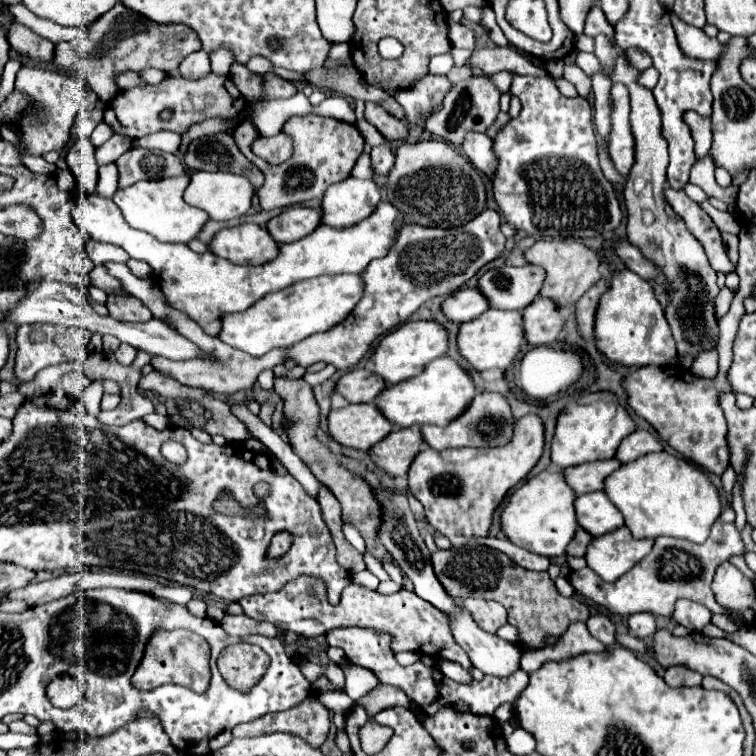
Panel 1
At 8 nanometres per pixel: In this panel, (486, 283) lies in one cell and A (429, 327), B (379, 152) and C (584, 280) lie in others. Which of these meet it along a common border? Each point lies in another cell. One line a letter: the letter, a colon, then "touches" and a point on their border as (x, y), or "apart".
A: apart
B: apart
C: touches (544, 272)

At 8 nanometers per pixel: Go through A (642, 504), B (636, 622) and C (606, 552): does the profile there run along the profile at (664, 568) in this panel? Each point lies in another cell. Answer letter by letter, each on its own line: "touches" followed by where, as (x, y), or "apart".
A: touches (688, 539)
B: touches (643, 612)
C: touches (624, 573)

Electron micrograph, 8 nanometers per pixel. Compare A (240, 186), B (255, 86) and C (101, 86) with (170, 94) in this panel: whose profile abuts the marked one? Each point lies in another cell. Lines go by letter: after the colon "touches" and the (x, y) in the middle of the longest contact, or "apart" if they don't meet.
A: apart
B: touches (237, 89)
C: touches (113, 96)

